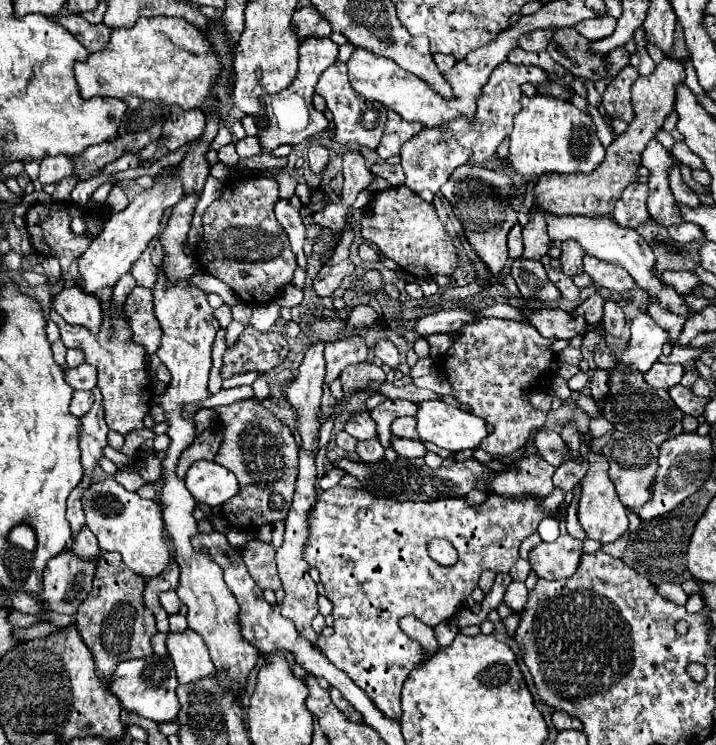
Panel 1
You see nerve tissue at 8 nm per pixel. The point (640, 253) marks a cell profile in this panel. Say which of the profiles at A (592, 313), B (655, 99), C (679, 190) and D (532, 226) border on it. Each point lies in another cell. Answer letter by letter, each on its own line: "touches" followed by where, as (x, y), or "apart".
A: apart
B: touches (575, 215)
C: apart
D: touches (547, 226)

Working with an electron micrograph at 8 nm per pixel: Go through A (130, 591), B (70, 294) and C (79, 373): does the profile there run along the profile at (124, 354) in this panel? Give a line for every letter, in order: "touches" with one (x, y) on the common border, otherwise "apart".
A: apart
B: touches (81, 325)
C: touches (96, 371)

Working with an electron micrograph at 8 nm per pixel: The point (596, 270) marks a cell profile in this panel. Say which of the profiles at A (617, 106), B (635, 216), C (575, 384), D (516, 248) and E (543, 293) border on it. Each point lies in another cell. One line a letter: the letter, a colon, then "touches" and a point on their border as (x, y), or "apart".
A: apart
B: apart
C: apart
D: apart
E: apart

